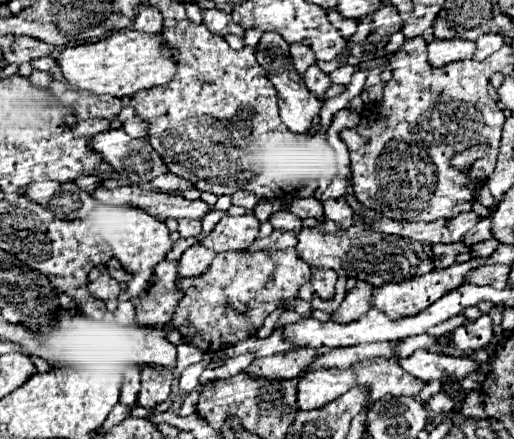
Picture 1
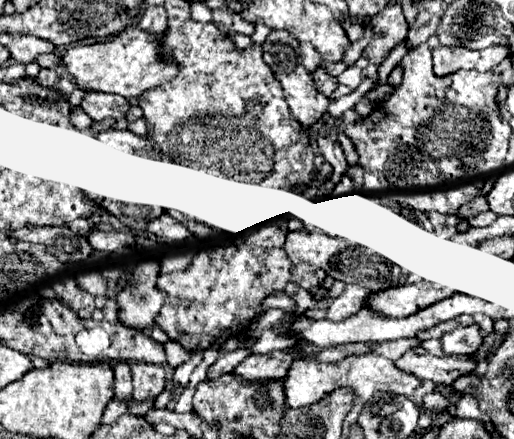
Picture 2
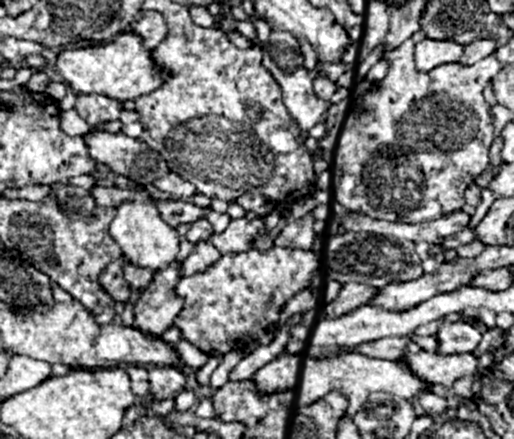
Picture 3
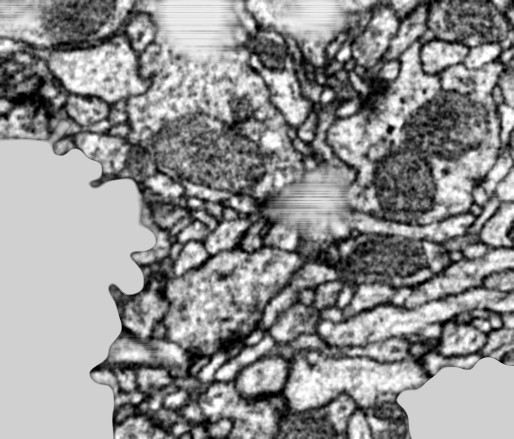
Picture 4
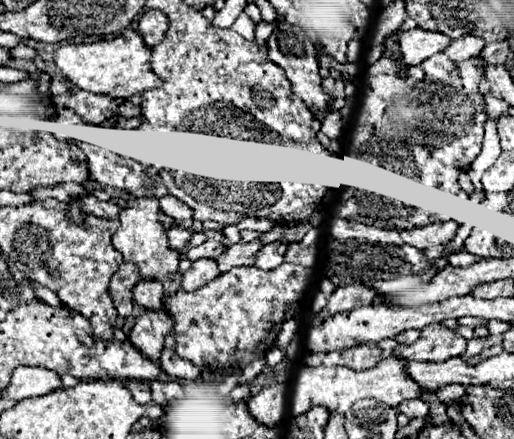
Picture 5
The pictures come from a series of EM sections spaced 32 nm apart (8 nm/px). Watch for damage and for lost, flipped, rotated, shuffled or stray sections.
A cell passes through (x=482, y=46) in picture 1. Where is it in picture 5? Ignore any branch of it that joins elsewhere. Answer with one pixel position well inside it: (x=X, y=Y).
(x=466, y=47)

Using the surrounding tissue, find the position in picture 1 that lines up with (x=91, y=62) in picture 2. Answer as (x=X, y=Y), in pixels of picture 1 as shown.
(x=82, y=64)

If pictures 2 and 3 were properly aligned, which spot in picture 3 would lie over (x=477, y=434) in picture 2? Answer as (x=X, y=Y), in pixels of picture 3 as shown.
(x=476, y=435)

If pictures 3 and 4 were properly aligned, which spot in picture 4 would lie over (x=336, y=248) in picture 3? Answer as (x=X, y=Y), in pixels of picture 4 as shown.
(x=350, y=249)

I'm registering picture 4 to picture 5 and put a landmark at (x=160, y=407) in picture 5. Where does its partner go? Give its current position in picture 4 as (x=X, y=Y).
(x=144, y=392)

